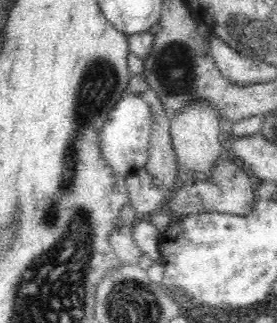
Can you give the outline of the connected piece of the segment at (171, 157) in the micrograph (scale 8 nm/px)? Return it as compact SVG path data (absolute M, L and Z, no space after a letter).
M153 89L146 90L142 97L152 112L151 140L145 169L151 173L153 183L169 191L165 196L167 198L174 190L177 177L176 154L170 136L171 115L163 108Z

